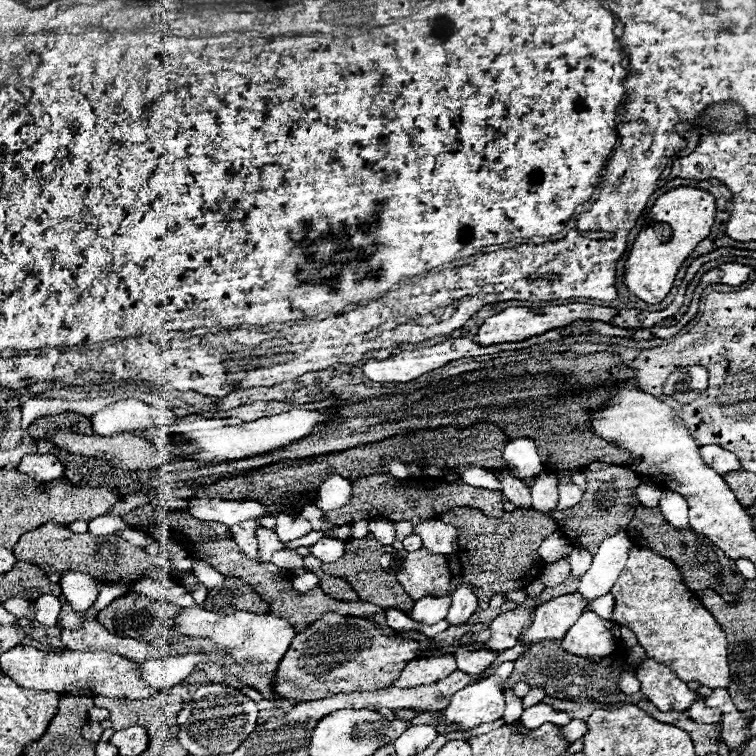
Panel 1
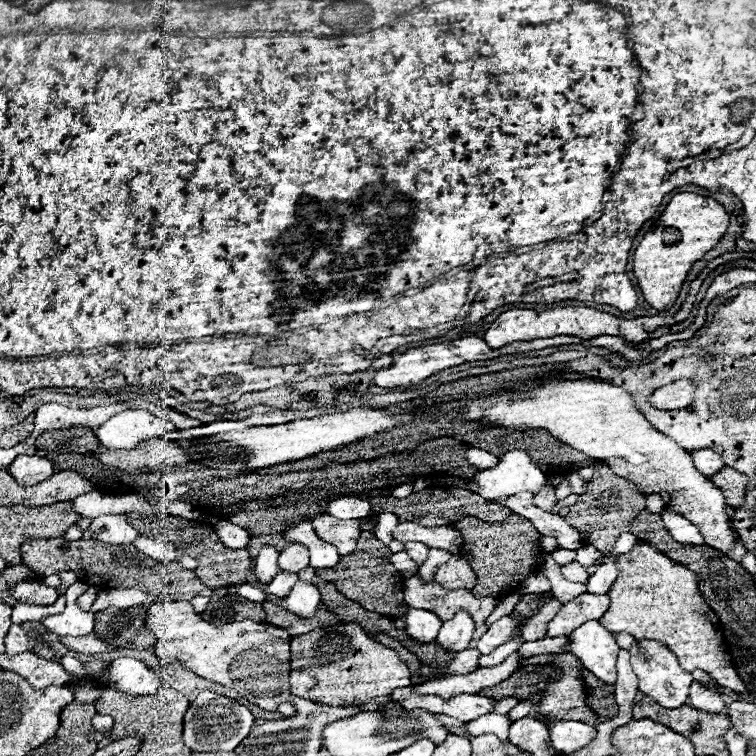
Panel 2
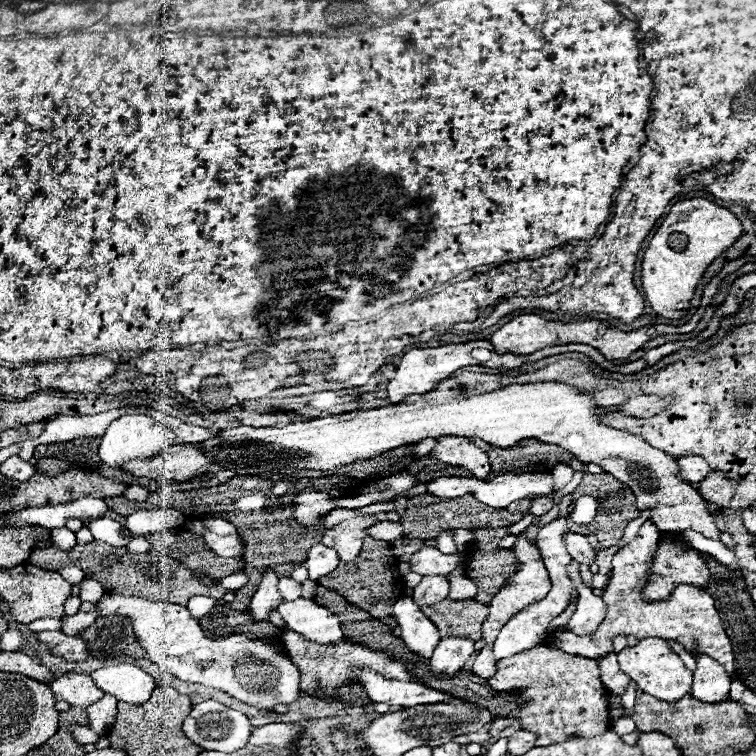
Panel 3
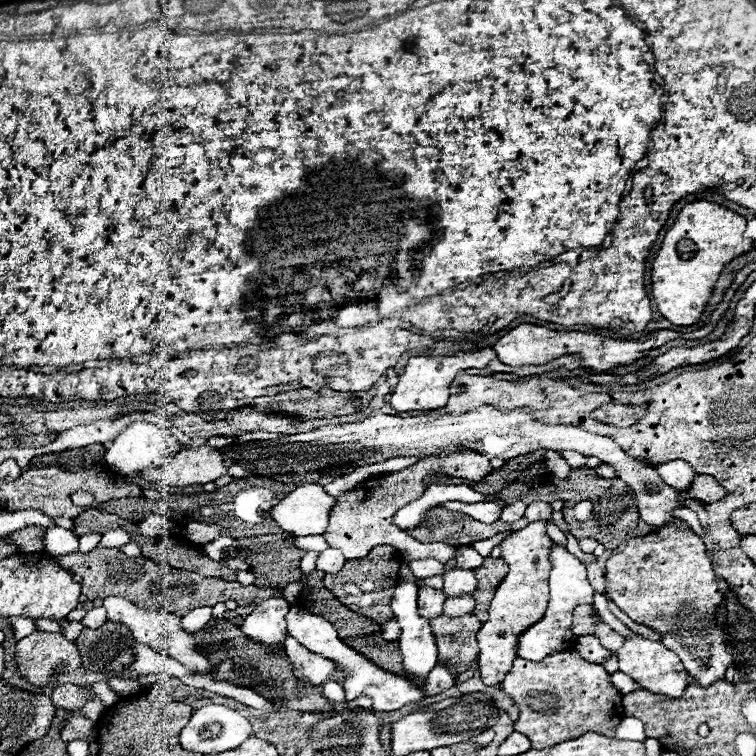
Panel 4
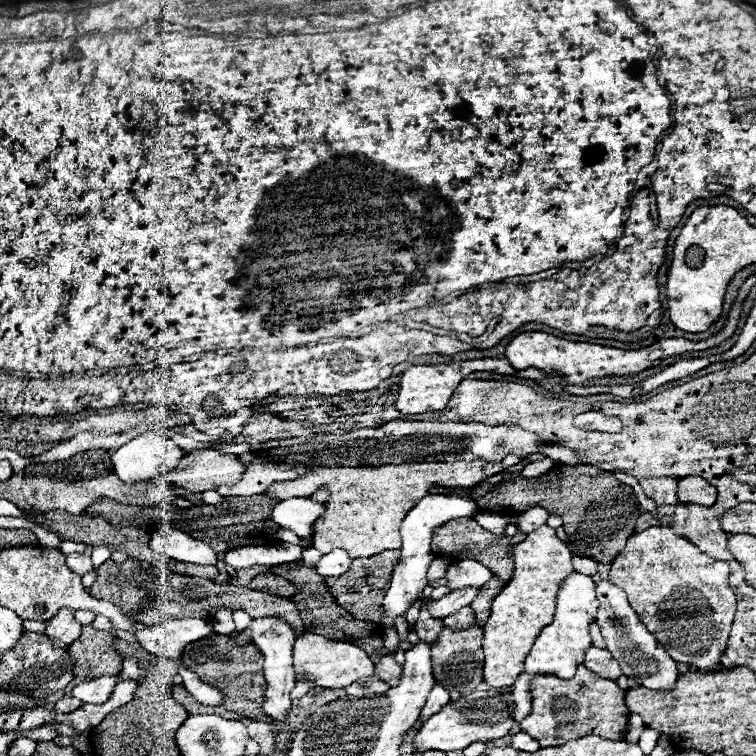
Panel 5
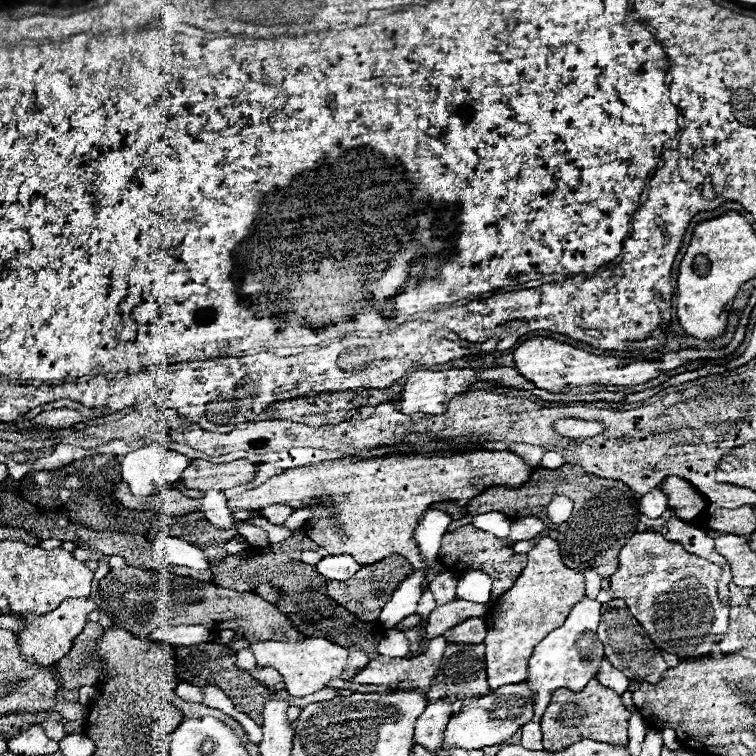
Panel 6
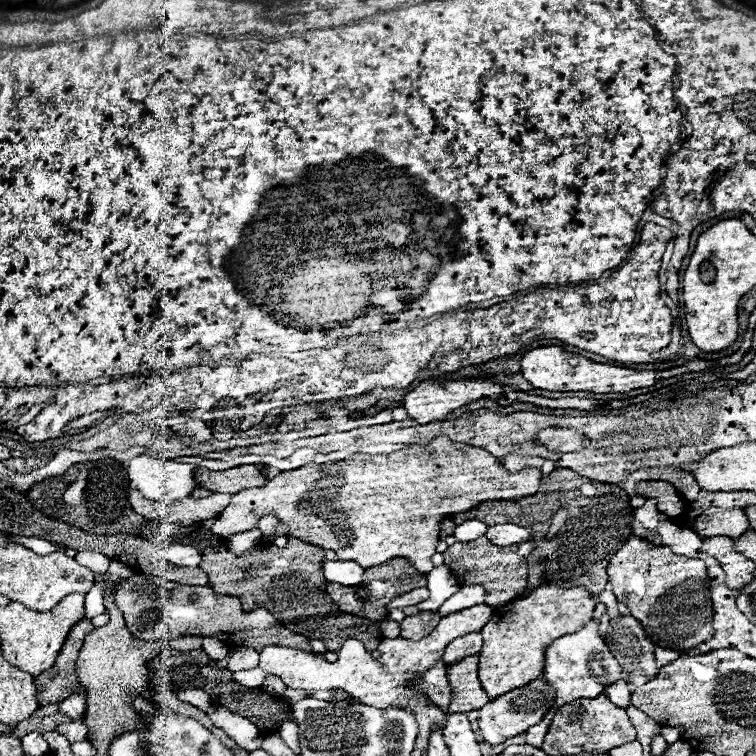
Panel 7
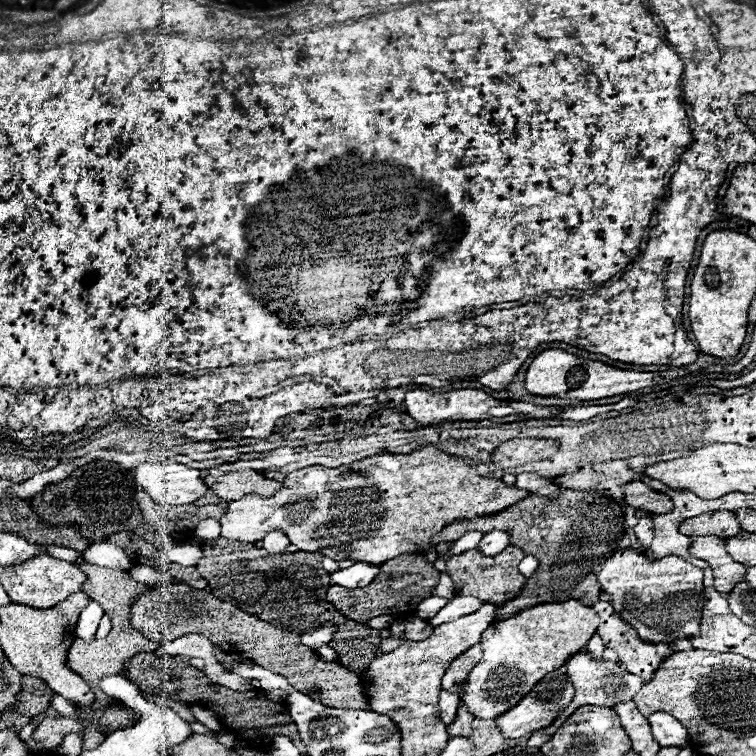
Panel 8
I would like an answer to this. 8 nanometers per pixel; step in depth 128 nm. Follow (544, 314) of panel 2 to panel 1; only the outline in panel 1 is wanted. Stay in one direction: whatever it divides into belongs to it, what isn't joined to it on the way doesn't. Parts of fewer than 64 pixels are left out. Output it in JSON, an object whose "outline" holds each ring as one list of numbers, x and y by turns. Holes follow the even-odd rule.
{"outline":[[574,302,574,304,562,304,562,306,548,306,548,308,526,308,526,306,512,306,506,308,490,318,480,326,476,340,478,344,490,346,490,344,504,344,504,342,522,342,530,336,540,336,548,330,566,326,574,320,584,320,584,304]]}

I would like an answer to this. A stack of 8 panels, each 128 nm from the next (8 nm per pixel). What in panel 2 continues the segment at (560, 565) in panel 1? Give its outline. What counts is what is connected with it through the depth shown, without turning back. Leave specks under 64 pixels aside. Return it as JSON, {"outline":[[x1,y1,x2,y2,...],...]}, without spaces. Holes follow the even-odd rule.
{"outline":[[570,562,570,564,566,564,566,566,560,566,562,568,562,574,564,574,564,578,566,580,570,580,570,582,586,582,588,580,588,572,586,572,586,568,582,568,580,564,576,564,576,562]]}

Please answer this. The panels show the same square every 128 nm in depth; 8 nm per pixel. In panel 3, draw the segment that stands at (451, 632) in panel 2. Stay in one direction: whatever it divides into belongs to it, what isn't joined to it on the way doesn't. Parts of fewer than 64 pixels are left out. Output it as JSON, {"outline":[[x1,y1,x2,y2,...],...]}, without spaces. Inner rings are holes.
{"outline":[[444,636,440,638,440,644,436,646,434,656,430,658,432,670,436,670,436,674,456,674,464,668,472,652,474,640,464,636]]}

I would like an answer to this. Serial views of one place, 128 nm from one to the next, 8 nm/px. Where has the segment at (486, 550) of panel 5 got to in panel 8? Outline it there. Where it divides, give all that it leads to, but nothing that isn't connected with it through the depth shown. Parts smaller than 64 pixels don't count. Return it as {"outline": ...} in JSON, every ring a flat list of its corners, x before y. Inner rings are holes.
{"outline":[[508,546,504,552,496,556,484,556,480,554,480,550,468,550,452,556,446,562,446,574,450,574,458,596,476,596,480,600,488,600,494,594,518,592,524,586,526,578,518,572,518,564,522,558,524,558,524,552,516,546]]}

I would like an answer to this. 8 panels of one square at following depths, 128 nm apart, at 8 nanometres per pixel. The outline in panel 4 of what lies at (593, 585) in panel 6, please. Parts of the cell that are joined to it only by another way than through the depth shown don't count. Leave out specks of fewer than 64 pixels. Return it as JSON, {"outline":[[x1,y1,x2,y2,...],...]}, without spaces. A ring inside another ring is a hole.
{"outline":[[547,521,546,527,549,537,558,544,566,547,566,537,560,528,553,521]]}

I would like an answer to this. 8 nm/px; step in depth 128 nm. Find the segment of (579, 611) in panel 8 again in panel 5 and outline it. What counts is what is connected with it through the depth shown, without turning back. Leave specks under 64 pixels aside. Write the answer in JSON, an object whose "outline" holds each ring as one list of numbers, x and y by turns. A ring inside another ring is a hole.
{"outline":[[540,526,538,530,526,534,526,540,510,548,514,560,514,574,504,590,494,598,490,616,484,624,484,682,492,688,512,686,524,666,524,654,532,648,536,634,552,622,556,608,558,586,568,576,574,566,570,562,570,550,556,536,550,526]]}

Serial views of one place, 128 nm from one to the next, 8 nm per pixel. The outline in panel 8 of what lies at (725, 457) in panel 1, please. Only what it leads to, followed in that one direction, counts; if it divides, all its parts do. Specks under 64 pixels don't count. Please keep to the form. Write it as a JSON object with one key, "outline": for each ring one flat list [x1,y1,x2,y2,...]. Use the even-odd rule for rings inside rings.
{"outline":[[640,516,638,524,634,526,634,532,638,536,638,542,642,544,642,550,646,550,654,538,654,526,652,526,652,516]]}

